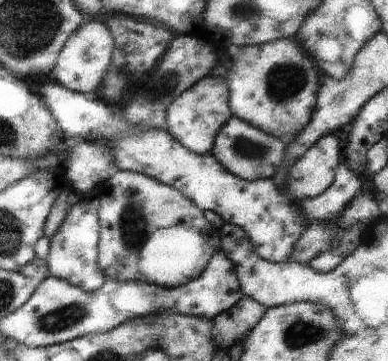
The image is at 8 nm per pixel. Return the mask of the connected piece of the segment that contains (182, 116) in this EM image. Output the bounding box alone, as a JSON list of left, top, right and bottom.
[165,76,232,154]

